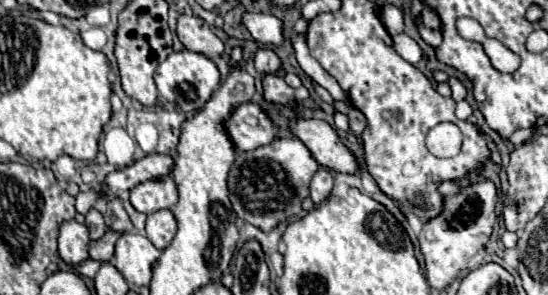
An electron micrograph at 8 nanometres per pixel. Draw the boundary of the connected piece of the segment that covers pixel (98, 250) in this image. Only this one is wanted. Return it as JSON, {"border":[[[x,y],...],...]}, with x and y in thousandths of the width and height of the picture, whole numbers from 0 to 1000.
{"border":[[[197,776],[190,790],[190,803],[182,803],[179,817],[164,824],[164,878],[179,878],[179,885],[201,885],[208,871],[208,824],[219,803],[219,790]]]}

